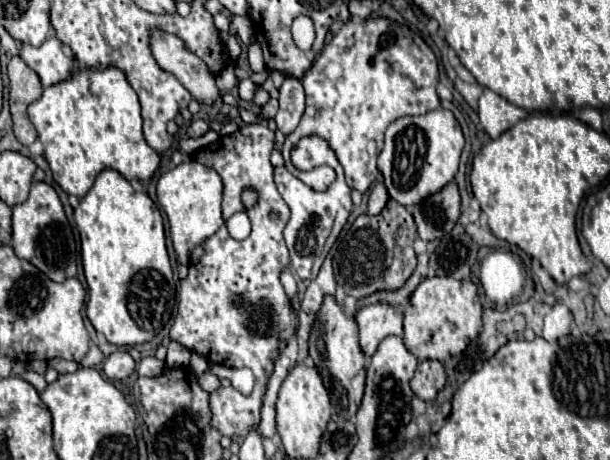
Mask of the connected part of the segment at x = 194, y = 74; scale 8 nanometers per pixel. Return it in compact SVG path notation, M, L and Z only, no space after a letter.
M154 29L150 33L150 49L156 63L164 71L178 77L178 81L192 93L194 99L210 105L220 97L214 73L200 57L188 51L178 35Z

